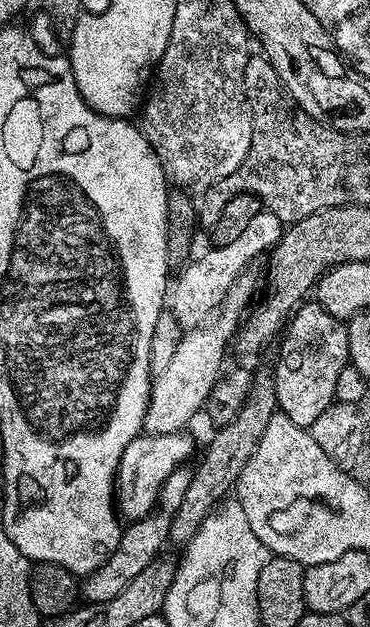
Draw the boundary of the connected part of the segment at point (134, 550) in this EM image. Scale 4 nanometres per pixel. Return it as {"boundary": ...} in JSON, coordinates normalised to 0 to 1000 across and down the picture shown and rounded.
{"boundary":[[[508,745],[481,746],[457,758],[443,775],[432,778],[427,810],[392,825],[381,825],[376,831],[354,833],[327,848],[324,864],[308,885],[297,885],[297,892],[286,892],[276,904],[265,904],[224,922],[222,952],[230,960],[278,962],[308,955],[308,949],[322,949],[378,912],[395,911],[395,904],[405,904],[405,898],[435,887],[441,876],[432,874],[457,868],[454,855],[465,821],[481,815],[492,802],[492,789],[503,789],[503,777],[514,777],[516,762],[519,748]]]}

